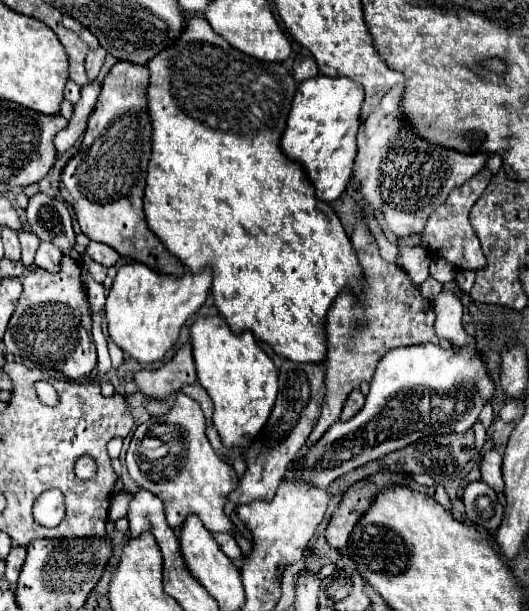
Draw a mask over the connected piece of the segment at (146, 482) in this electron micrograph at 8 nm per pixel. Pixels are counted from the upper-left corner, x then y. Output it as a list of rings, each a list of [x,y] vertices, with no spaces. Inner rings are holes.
[[[178,394],[172,408],[134,430],[126,452],[126,468],[138,488],[158,496],[166,510],[166,520],[178,528],[188,514],[198,514],[210,532],[232,532],[234,524],[224,512],[224,494],[236,488],[238,474],[222,460],[206,438],[206,422],[202,408],[186,394]],[[178,426],[178,428],[170,428]]]

